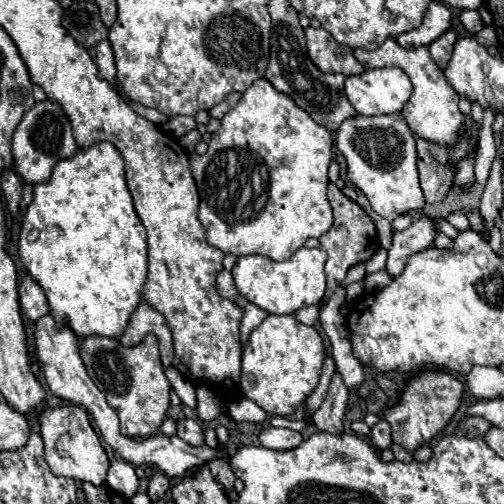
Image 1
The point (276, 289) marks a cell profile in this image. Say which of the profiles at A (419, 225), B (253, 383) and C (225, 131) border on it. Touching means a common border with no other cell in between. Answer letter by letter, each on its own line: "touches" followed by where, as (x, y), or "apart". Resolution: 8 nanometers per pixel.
A: apart
B: touches (280, 314)
C: touches (270, 257)

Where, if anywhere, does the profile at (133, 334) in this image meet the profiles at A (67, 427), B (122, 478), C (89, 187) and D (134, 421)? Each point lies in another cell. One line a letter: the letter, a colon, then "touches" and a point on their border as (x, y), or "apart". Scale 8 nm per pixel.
A: apart
B: apart
C: touches (130, 318)
D: touches (141, 341)

